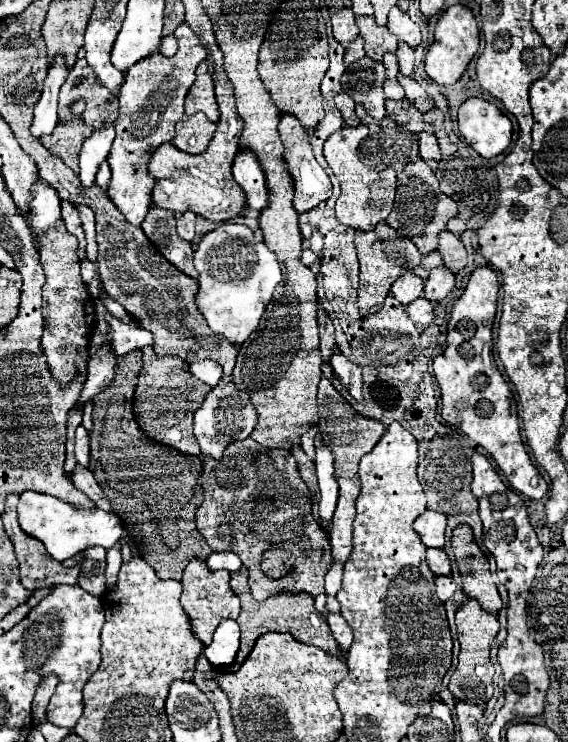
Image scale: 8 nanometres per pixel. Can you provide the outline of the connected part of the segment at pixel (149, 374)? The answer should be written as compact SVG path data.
M151 346L141 348L141 352L143 352L143 368L139 374L139 384L135 388L135 400L133 400L133 412L139 428L149 438L161 444L179 448L181 452L187 454L201 456L199 444L193 436L193 414L201 406L211 386L197 380L189 372L189 364L179 360L177 356L157 356Z

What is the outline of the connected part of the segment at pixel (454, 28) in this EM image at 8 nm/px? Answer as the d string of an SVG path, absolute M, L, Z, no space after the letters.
M455 4L449 10L445 10L437 22L435 42L429 46L429 52L425 56L425 72L433 82L441 86L453 86L463 76L463 72L467 70L467 64L477 54L477 50L479 50L477 20L467 6Z

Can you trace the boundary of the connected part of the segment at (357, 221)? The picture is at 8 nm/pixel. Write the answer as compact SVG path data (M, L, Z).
M359 124L357 128L345 126L339 132L333 132L323 148L325 160L329 160L329 168L341 184L341 196L335 206L335 216L341 224L363 232L373 230L377 222L387 220L395 198L397 176L393 162L397 160L399 152L383 152L377 148L379 146L371 144L369 128L365 124Z

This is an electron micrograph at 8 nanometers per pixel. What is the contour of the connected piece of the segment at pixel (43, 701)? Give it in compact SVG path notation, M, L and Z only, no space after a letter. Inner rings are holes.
M49 674L47 678L43 678L43 680L39 682L37 692L35 692L35 698L33 698L33 708L31 708L33 720L37 720L37 722L47 720L45 708L47 708L49 700L51 700L51 696L53 696L53 692L55 692L57 682L59 682L59 680L57 680L57 676L53 676L53 674Z

